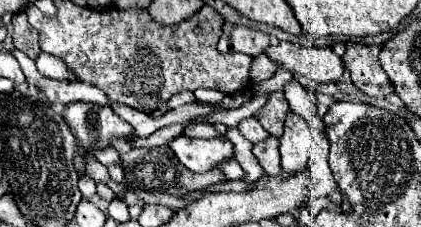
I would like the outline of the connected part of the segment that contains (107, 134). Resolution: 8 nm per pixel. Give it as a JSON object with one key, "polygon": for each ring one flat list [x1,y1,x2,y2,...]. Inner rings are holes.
{"polygon":[[75,101,75,103,69,103,63,113,65,113,65,121,67,121,69,129,71,129,73,135,77,137,79,153,74,156,74,164,77,168,77,173,81,173,79,189,81,189,83,197,89,199,89,197,95,195,96,184,89,175,85,175,85,167,87,167,87,165,85,165,84,157,93,158,93,151,95,151,95,149,105,149,105,147,109,147,115,139,131,141,131,139,133,139,133,127,131,127,127,121,123,121,119,115,115,115,109,105,97,105,97,103]]}

